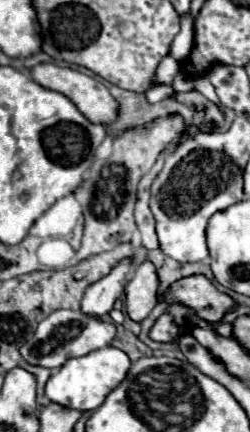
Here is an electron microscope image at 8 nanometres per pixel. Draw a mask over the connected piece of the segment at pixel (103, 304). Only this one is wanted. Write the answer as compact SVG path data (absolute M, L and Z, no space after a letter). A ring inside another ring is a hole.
M121 261L113 269L113 273L109 273L101 281L89 285L89 289L85 289L83 299L81 299L81 311L85 315L97 317L97 319L107 315L113 309L115 299L123 293L123 283L131 269L133 269L131 261Z

